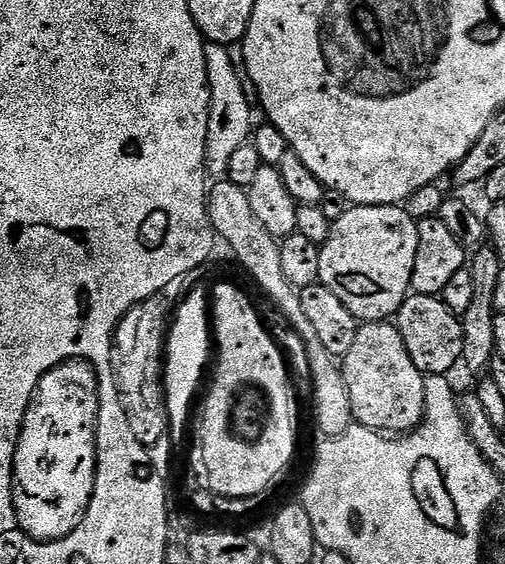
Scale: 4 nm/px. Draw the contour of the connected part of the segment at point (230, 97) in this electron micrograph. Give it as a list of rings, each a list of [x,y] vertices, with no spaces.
[[[210,42],[204,43],[203,49],[207,63],[207,77],[211,87],[211,109],[209,110],[209,130],[205,142],[205,158],[207,159],[208,173],[212,177],[223,178],[227,175],[233,154],[242,144],[248,143],[252,139],[251,104],[253,108],[253,100],[249,95],[248,85],[237,67],[236,57],[235,60],[231,57],[232,49],[225,44]]]

